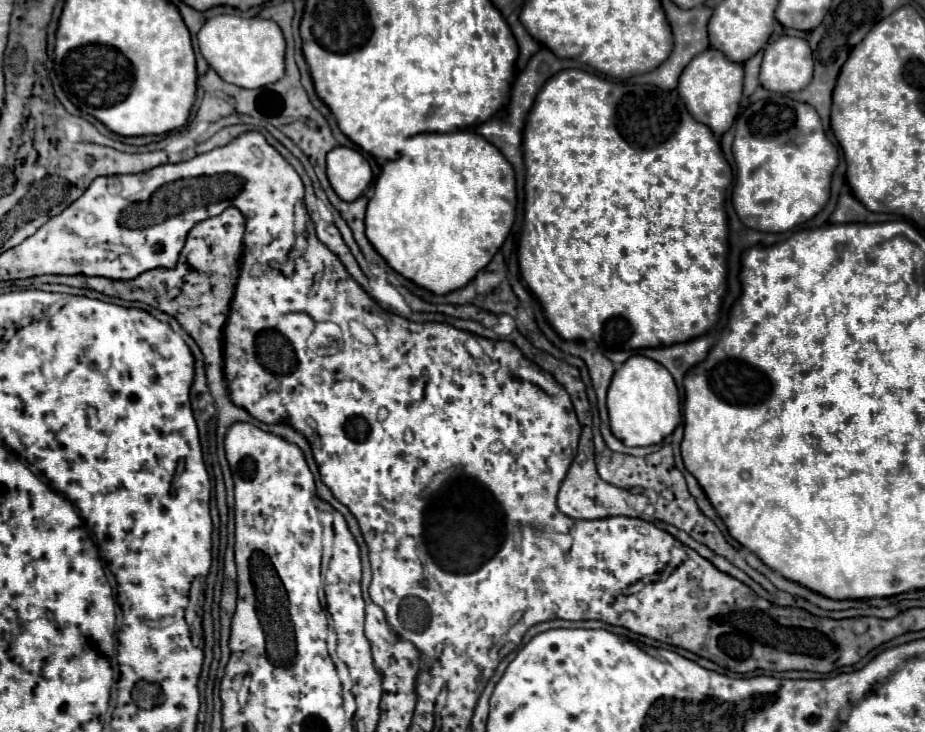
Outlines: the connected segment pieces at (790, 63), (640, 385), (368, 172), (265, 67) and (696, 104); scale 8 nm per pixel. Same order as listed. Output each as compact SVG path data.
M780 36L764 50L760 82L772 92L800 92L810 84L812 72L814 58L808 42L796 36Z
M630 356L612 376L608 388L608 414L612 434L626 446L660 444L680 424L680 394L670 372L646 356Z
M336 146L328 152L326 162L328 180L334 192L346 202L354 202L356 198L360 198L372 180L372 168L368 160L354 148Z
M220 14L210 18L198 32L198 48L218 76L240 88L262 88L284 76L286 40L280 26L264 18Z
M708 48L704 52L700 52L698 56L694 56L690 60L690 64L684 68L684 72L680 76L680 84L678 84L678 94L684 100L684 104L688 106L690 114L698 122L710 126L712 132L720 138L732 126L732 122L738 114L740 100L742 100L742 80L744 80L742 64L728 60L716 48Z

